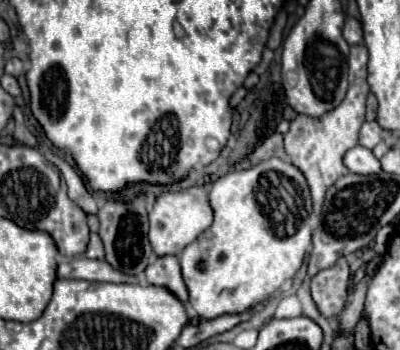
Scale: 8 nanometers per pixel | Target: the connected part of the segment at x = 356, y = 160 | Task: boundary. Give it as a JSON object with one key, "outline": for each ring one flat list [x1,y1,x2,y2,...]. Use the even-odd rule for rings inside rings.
{"outline":[[361,145,349,149,343,157,343,163,351,173,359,173,359,175,373,175,381,171,381,165,373,157,373,153]]}

